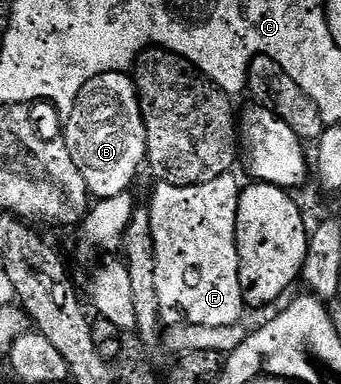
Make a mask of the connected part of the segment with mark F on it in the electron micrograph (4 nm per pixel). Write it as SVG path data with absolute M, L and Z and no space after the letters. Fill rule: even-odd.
M229 172L197 186L171 186L156 182L150 209L154 236L154 288L158 292L161 319L168 326L179 322L206 324L210 328L235 326L241 321L240 313L246 310L240 287L240 261L236 247L236 217L242 189L236 183L235 173Z

